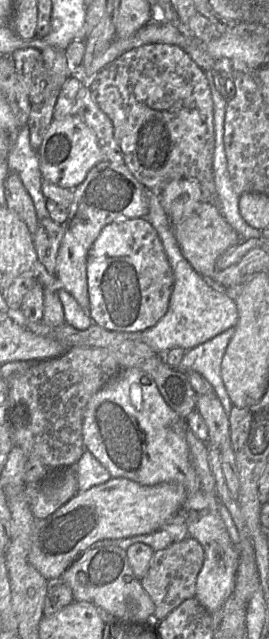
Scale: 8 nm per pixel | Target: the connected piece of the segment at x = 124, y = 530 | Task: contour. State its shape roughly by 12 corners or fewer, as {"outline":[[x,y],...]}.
{"outline":[[112,477],[37,519],[28,560],[60,579],[99,540],[159,530],[186,489]]}

